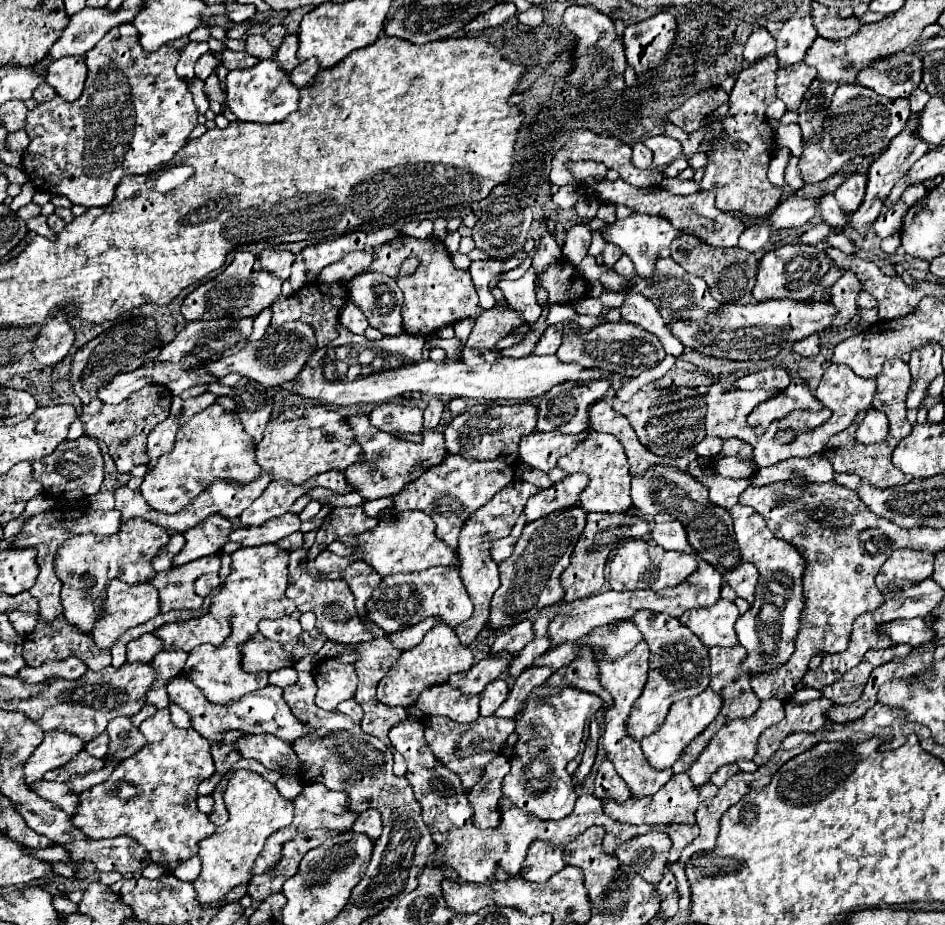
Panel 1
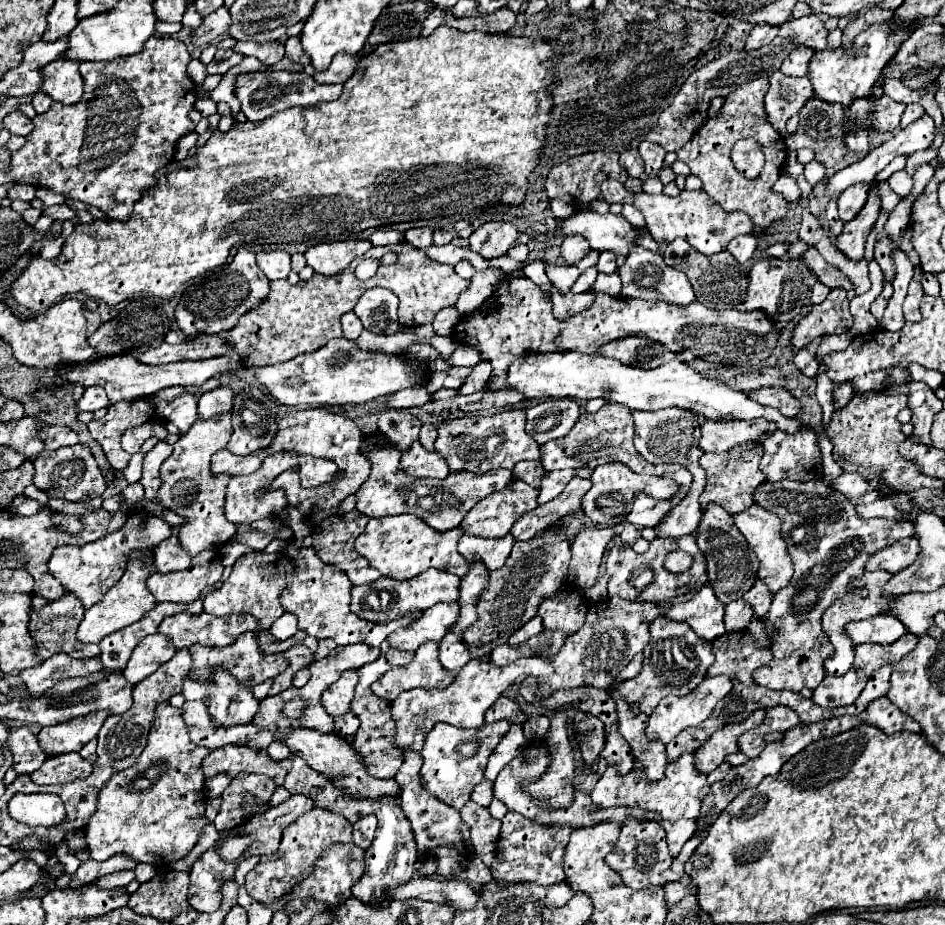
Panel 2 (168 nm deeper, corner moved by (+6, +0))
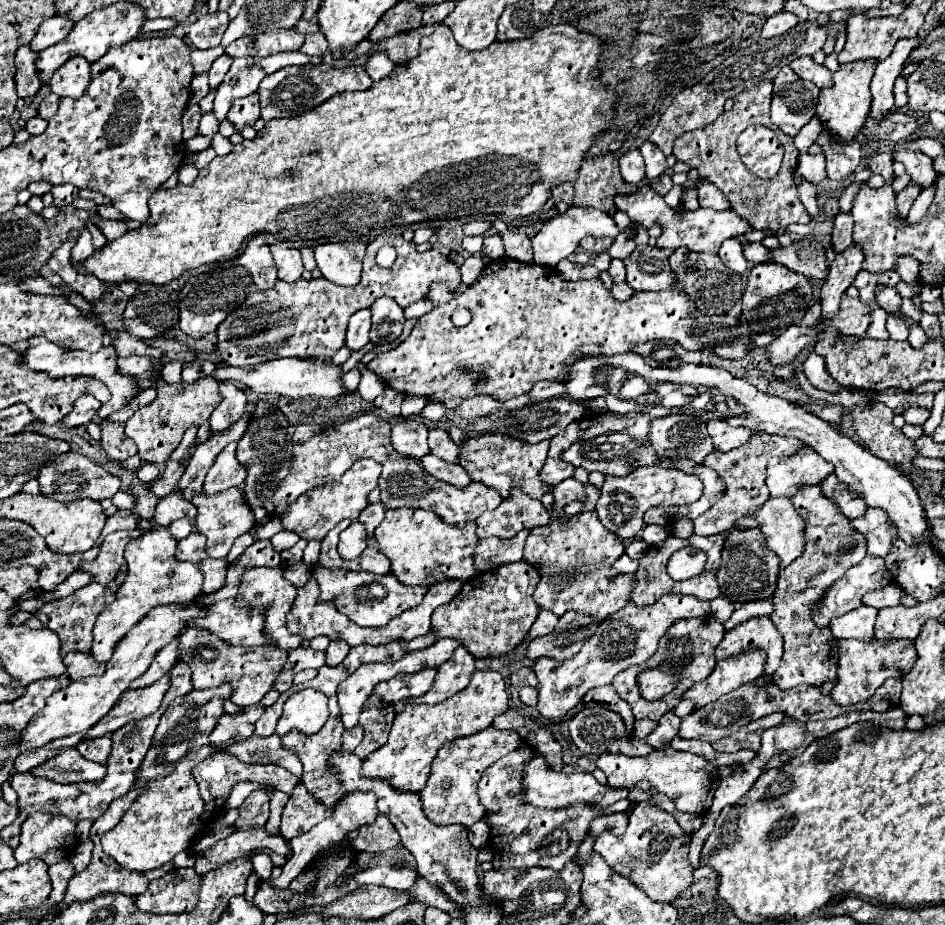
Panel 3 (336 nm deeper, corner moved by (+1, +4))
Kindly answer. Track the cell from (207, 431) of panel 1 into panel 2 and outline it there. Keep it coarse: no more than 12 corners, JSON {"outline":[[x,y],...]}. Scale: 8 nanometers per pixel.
{"outline":[[230,414],[198,420],[162,464],[160,504],[180,514],[190,556],[232,540],[230,476],[210,458]]}

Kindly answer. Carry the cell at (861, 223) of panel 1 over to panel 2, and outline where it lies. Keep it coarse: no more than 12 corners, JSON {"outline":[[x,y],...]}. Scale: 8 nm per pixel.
{"outline":[[878,186],[860,216],[834,240],[850,260],[862,260],[866,238],[880,214]]}

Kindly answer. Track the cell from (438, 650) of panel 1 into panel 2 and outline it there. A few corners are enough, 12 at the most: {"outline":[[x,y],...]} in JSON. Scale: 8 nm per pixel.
{"outline":[[426,642],[408,666],[392,666],[372,692],[388,702],[410,688],[446,688],[456,678]]}

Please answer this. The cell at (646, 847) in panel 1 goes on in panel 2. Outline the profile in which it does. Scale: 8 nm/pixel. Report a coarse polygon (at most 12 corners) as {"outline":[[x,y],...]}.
{"outline":[[628,820],[606,864],[632,890],[664,886],[672,856],[656,820]]}

